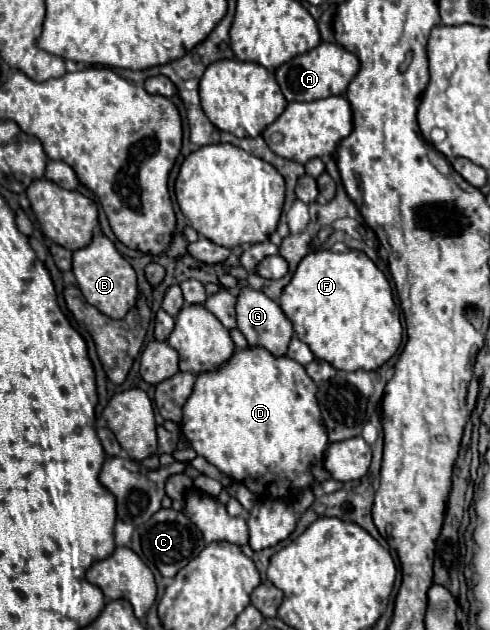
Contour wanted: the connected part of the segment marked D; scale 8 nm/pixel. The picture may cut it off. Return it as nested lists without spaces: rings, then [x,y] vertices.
[[[247,346],[243,350],[235,350],[233,356],[217,370],[197,374],[193,392],[183,406],[181,430],[193,450],[233,482],[245,484],[251,492],[267,498],[295,498],[303,488],[313,488],[321,480],[329,478],[323,468],[323,456],[329,440],[321,426],[315,392],[317,386],[311,376],[307,376],[305,366],[289,356],[277,358],[261,346]]]

